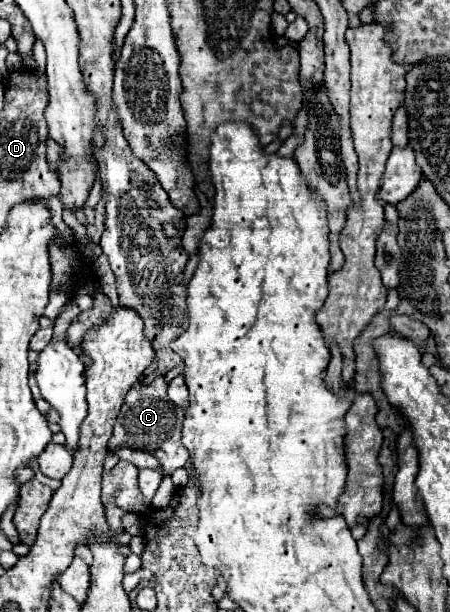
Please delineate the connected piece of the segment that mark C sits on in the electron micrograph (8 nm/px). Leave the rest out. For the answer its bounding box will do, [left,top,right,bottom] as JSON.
[109,376,189,474]

